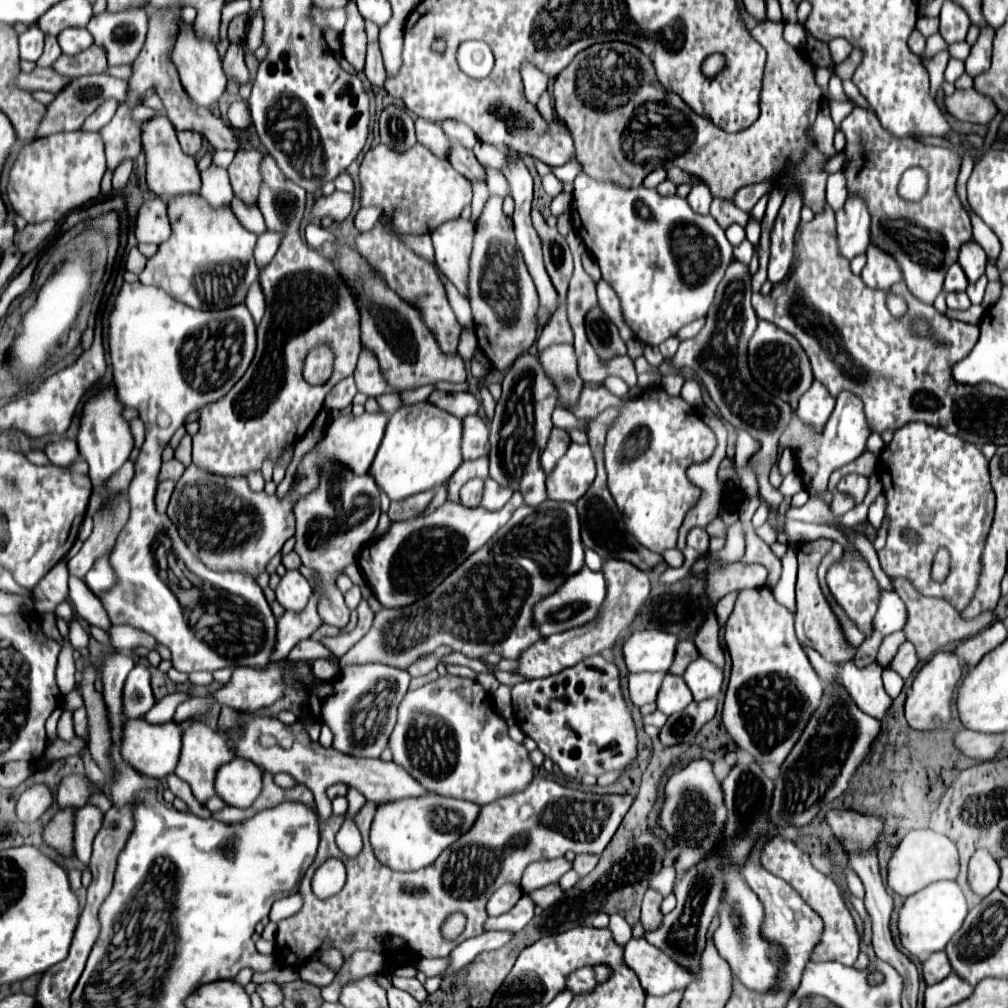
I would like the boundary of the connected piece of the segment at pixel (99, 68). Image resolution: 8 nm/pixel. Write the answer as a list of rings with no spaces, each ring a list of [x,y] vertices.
[[[91,45],[87,51],[77,53],[73,57],[69,55],[61,55],[57,59],[57,63],[53,63],[51,67],[53,71],[57,71],[63,77],[75,79],[81,75],[93,75],[93,73],[105,73],[107,69],[107,59],[105,59],[105,51],[101,51],[101,47]]]

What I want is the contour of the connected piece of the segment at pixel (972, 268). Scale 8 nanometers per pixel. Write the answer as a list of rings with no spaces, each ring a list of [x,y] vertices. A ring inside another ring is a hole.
[[[969,241],[961,247],[959,265],[963,267],[969,283],[975,283],[981,275],[985,275],[985,263],[987,263],[987,255],[983,247],[977,245],[975,241]]]

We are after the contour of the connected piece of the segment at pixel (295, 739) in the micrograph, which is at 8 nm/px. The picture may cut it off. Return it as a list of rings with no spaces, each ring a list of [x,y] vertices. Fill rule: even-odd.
[[[247,717],[245,721],[247,725],[245,725],[243,737],[233,739],[237,753],[245,759],[251,759],[255,765],[271,773],[285,771],[293,775],[299,783],[307,785],[313,791],[317,807],[321,807],[319,811],[329,811],[329,797],[325,791],[333,783],[345,783],[347,787],[355,787],[367,797],[367,801],[375,801],[375,803],[389,803],[389,801],[407,799],[407,797],[423,797],[431,793],[393,761],[387,763],[383,759],[351,757],[335,749],[321,747],[319,743],[309,739],[305,725],[299,721],[293,725],[283,725],[279,719],[259,719],[259,717]]]

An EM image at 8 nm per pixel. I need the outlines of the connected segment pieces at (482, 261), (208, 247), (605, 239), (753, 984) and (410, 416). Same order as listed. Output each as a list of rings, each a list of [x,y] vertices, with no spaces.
[[[491,195],[477,219],[477,233],[469,259],[467,285],[479,347],[495,369],[505,371],[521,353],[525,353],[535,343],[535,311],[539,307],[539,301],[523,257],[519,257],[511,219],[503,213],[501,203],[503,197]]]
[[[201,195],[175,197],[167,207],[173,233],[147,261],[139,281],[167,291],[169,297],[193,309],[211,311],[245,303],[247,291],[259,275],[253,257],[257,235],[241,227],[229,205],[213,209]]]
[[[585,173],[574,180],[571,219],[577,235],[585,247],[597,259],[601,277],[611,285],[623,305],[623,317],[627,327],[645,345],[659,345],[693,319],[707,315],[717,285],[725,275],[725,267],[733,261],[733,247],[725,237],[725,231],[711,215],[699,215],[691,211],[689,203],[679,195],[665,197],[657,189],[637,187],[627,189],[615,181],[599,181]]]
[[[739,873],[727,877],[727,893],[719,907],[719,917],[721,917],[721,925],[715,931],[713,941],[721,957],[727,959],[733,973],[737,973],[739,979],[749,989],[765,991],[767,987],[771,987],[775,971],[781,967],[783,953],[775,943],[767,943],[759,937],[759,925],[763,921],[763,905]]]
[[[433,403],[401,407],[389,417],[385,439],[373,459],[369,473],[391,501],[401,501],[405,497],[439,487],[463,463],[461,431],[461,419],[435,407]]]

